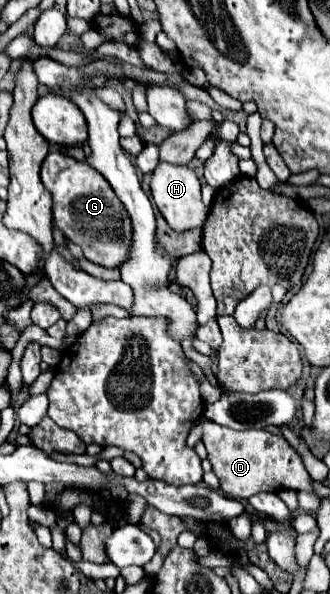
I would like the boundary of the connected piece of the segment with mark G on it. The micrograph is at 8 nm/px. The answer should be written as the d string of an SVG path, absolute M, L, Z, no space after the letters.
M60 151L48 153L40 177L54 199L54 227L58 227L72 243L80 245L88 261L104 267L118 267L118 261L126 257L126 245L130 245L130 217L108 181L88 163L76 161Z

